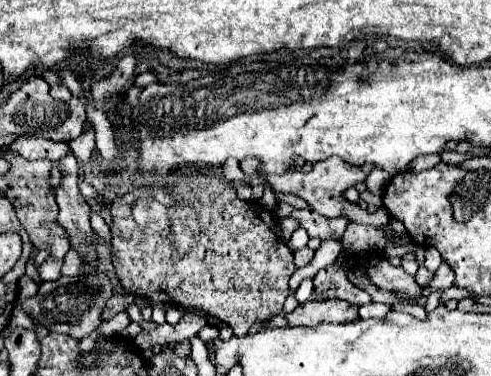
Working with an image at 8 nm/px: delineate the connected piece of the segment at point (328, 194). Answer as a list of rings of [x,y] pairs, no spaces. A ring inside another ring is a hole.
[[[328,157],[320,163],[316,163],[312,167],[312,171],[308,173],[300,173],[300,171],[288,171],[282,175],[276,174],[264,174],[258,171],[258,165],[260,160],[256,158],[248,158],[242,163],[242,171],[249,177],[264,177],[274,195],[278,193],[290,193],[290,195],[296,195],[296,197],[302,197],[306,203],[310,203],[310,207],[322,215],[322,217],[346,217],[348,221],[352,223],[362,223],[362,225],[374,225],[374,227],[382,227],[386,225],[390,219],[388,217],[376,217],[376,215],[370,215],[368,211],[360,209],[360,207],[352,207],[352,203],[348,203],[342,193],[348,189],[348,187],[354,187],[358,183],[366,183],[366,173],[360,169],[360,167],[352,167],[350,163],[344,163],[344,159],[340,157]],[[250,163],[250,165],[248,165]]]

